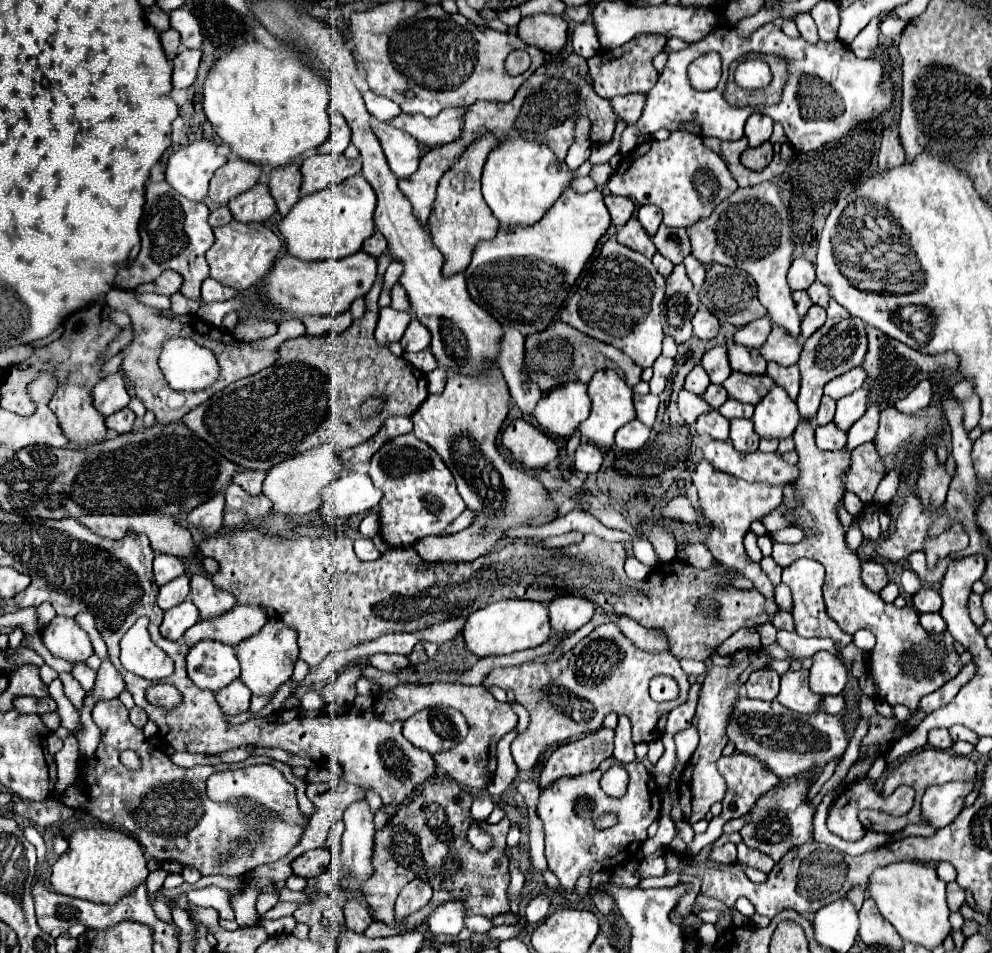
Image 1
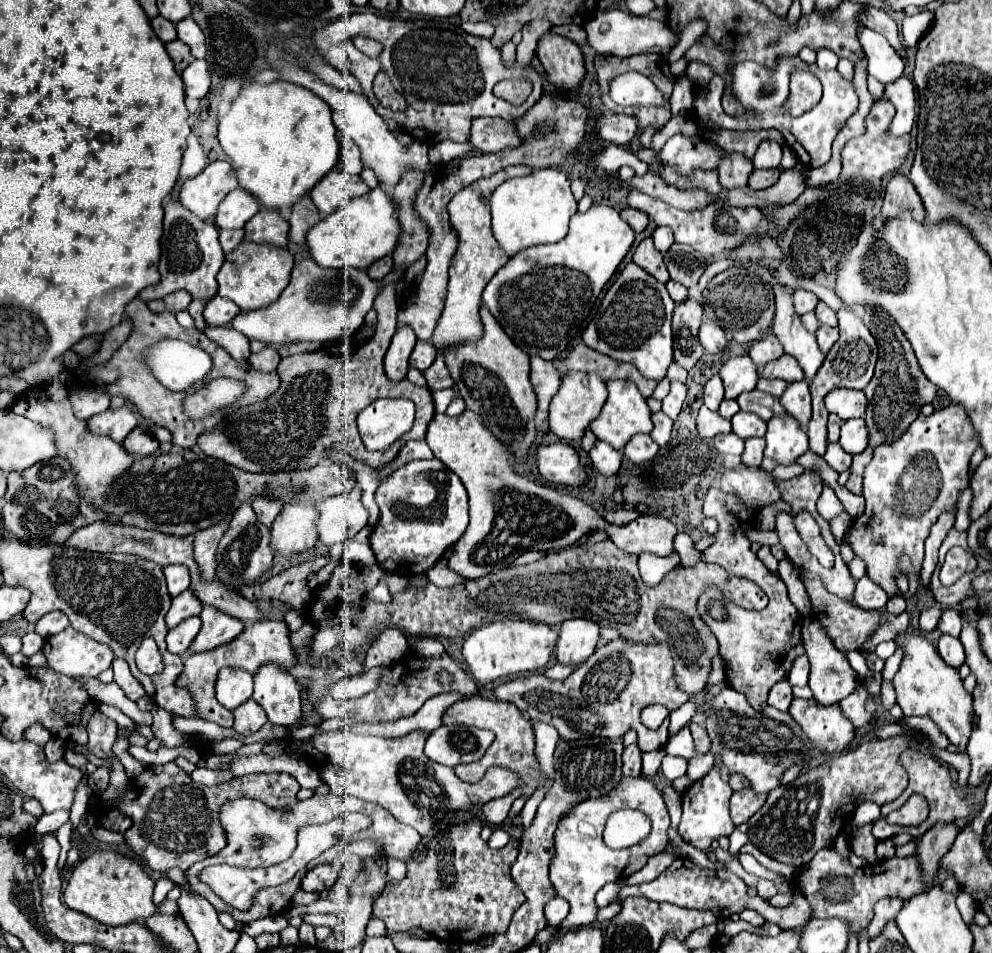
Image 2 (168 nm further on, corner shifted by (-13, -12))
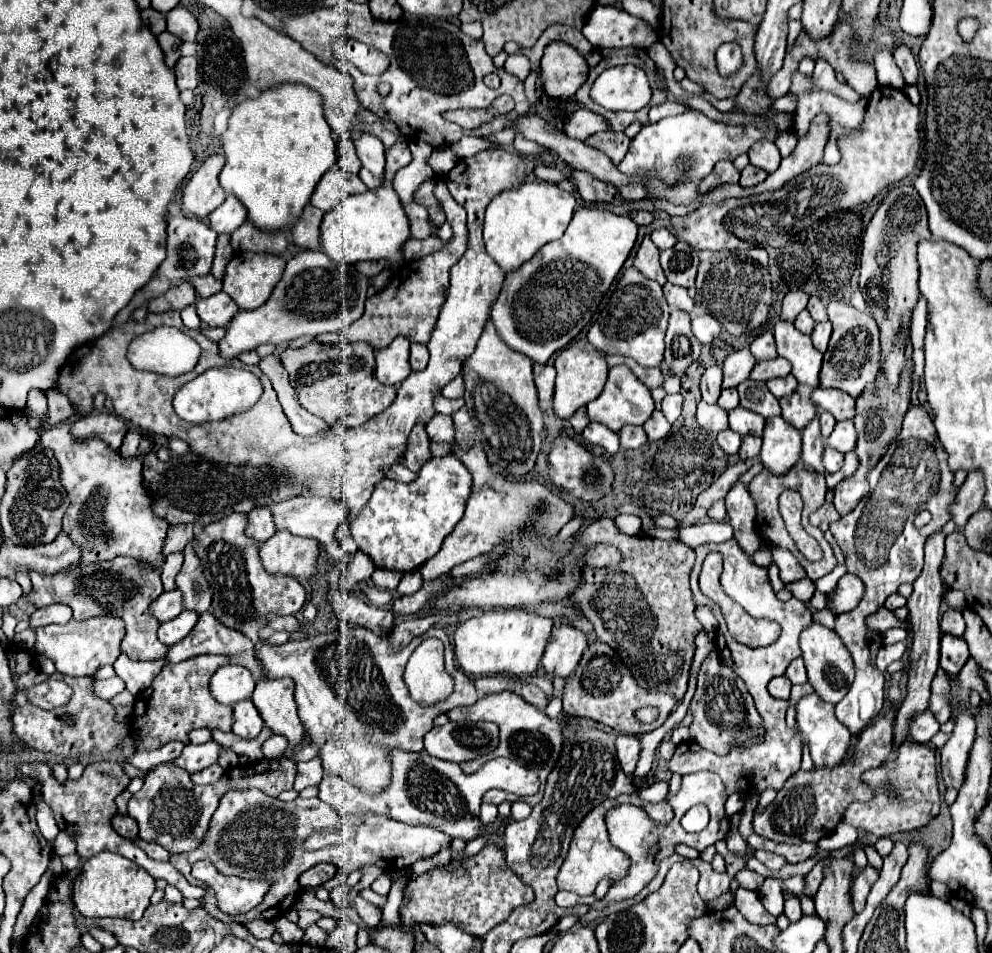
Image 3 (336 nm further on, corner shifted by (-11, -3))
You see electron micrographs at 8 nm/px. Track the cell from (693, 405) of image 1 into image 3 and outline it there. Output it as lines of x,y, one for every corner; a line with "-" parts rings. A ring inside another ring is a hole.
701,401
697,407
697,421
703,429
713,431
713,433
725,431
729,427
727,425
727,411
721,409
719,405
709,405
705,401

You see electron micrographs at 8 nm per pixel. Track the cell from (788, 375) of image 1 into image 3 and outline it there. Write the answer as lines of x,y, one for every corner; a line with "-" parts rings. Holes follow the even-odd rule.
793,393
785,399
779,401
781,403
781,417
793,425
797,431
803,431
817,415
817,407
811,403
811,399
801,397
799,393

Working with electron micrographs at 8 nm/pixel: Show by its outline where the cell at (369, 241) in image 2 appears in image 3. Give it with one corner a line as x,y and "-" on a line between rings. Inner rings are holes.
385,173
383,185
377,191
365,191
341,201
333,211
325,213
321,223
321,247
323,253
335,263
359,263
359,261
387,261
389,269
403,259
403,243
411,237
411,223
405,209
391,187
393,175

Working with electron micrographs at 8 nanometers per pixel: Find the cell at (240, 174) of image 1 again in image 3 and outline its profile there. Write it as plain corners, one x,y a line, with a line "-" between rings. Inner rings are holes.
229,195
221,207
217,207
211,215
209,215
209,225
211,229
215,229
217,233
227,233
231,235
235,229
239,229
245,223
245,207
241,207
241,203
237,203
237,199
233,199
233,195

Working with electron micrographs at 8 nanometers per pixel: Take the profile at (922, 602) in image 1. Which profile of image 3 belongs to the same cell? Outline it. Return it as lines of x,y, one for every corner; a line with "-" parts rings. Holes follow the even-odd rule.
957,609
945,611
945,615
941,617
941,629
943,629
943,633
949,633
953,637
963,637
965,621
963,621
961,611
957,611

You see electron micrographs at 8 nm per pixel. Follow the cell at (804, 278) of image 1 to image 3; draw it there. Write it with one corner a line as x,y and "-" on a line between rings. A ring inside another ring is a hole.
801,291
787,293
785,299
783,299
783,305
781,305
781,319
793,323
795,317
807,307
807,299
809,297
805,293
801,293

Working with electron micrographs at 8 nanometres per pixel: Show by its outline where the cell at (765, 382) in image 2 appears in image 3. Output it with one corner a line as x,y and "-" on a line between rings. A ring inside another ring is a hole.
787,375
787,377
781,377
781,379
769,379
767,383
769,391
781,399
785,395
793,395
795,389
797,389
797,379
793,379
793,375

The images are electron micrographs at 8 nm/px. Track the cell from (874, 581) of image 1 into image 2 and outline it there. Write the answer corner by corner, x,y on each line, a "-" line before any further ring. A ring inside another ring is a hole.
863,576
861,580
857,580
857,588
855,588
855,604
863,610
881,610
885,608
889,596
887,592
873,580
869,580
869,576

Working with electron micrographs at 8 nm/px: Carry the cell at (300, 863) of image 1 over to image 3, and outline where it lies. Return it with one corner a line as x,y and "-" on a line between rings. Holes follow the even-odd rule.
321,863
321,865
315,865
311,867
309,871
305,871
301,877
299,877
299,885
305,889
305,887
321,887
325,881
329,881
331,877
335,875
335,865
331,863

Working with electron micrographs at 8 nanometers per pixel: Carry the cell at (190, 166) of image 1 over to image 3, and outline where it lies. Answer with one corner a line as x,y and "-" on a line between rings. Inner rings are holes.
211,155
199,171
189,179
183,189
183,209
189,215
205,219
213,213
227,197
223,187
219,185
219,173
225,165
223,155

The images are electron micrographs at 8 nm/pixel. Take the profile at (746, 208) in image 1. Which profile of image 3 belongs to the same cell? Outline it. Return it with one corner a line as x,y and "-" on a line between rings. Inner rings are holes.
781,321
775,325
773,333
779,357
791,363
791,375
795,375
799,383
805,383
813,389
819,387
819,371
823,355
813,347
811,337
801,335
793,327
793,323
781,323

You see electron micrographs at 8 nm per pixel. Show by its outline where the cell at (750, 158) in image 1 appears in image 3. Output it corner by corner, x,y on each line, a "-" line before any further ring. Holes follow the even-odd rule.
747,165
747,167
741,171
741,181
739,181
739,185
741,185
741,187
755,187
755,185
759,185
761,181
765,181
765,177
767,177
765,171
761,171
759,167

